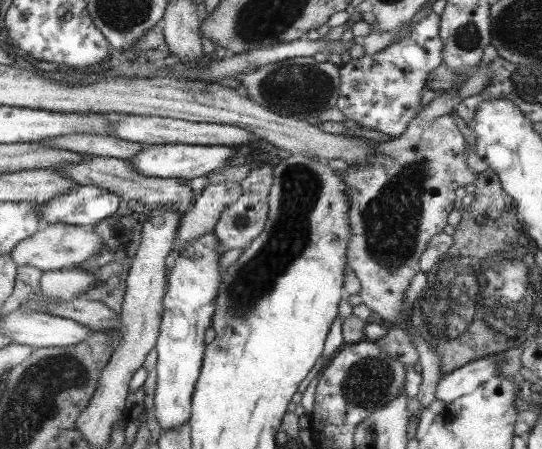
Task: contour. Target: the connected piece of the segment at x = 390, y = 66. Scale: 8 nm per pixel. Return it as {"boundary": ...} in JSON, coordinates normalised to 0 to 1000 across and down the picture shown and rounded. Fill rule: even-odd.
{"boundary":[[[801,36],[771,45],[756,71],[734,94],[716,100],[708,111],[672,122],[668,129],[646,131],[637,145],[625,147],[625,200],[624,232],[627,249],[659,272],[662,285],[694,290],[720,303],[738,303],[747,294],[745,285],[764,267],[777,245],[775,218],[788,189],[790,165],[797,154],[815,145],[815,111],[819,96],[810,78],[812,40]]]}

